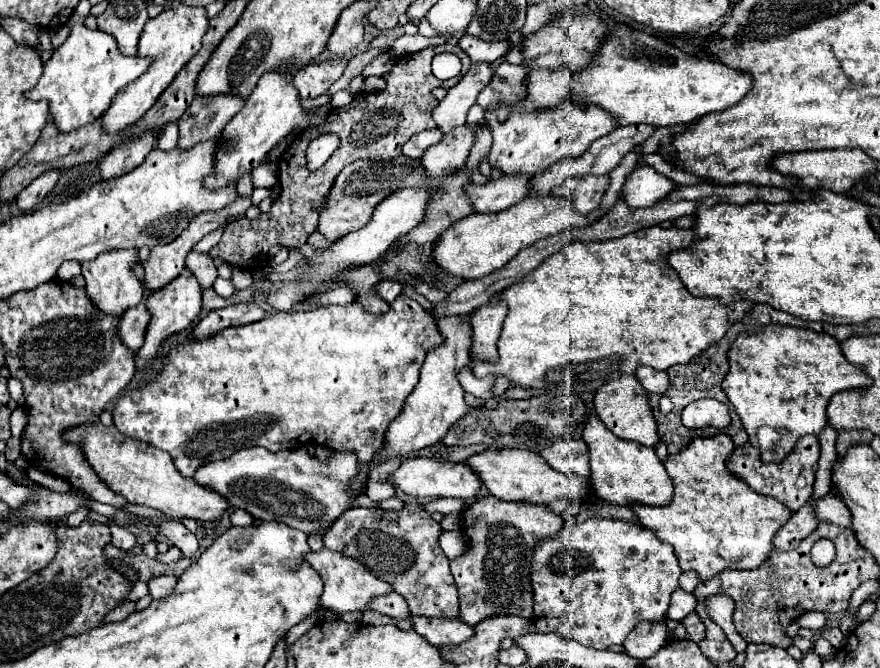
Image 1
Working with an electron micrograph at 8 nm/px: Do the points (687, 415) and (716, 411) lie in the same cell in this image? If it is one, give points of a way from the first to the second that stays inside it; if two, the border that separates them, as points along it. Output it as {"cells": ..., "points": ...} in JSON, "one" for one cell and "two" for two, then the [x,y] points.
{"cells":"one","points":[[702,413]]}

